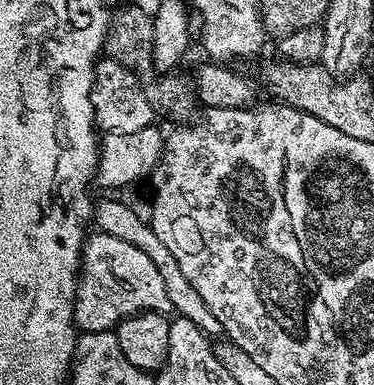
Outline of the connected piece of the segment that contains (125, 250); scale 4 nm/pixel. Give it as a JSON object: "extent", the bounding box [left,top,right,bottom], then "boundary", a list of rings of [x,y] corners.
{"extent":[74,231,170,332],"boundary":[[[103,231],[87,234],[74,298],[74,326],[79,332],[114,331],[119,323],[142,311],[166,313],[170,310],[168,289],[164,289],[160,269],[152,265],[152,260],[141,249],[128,245],[128,241],[108,237]]]}

